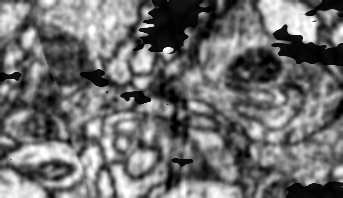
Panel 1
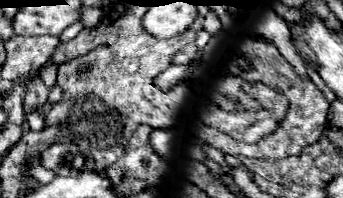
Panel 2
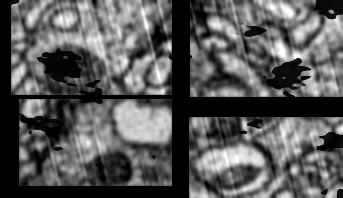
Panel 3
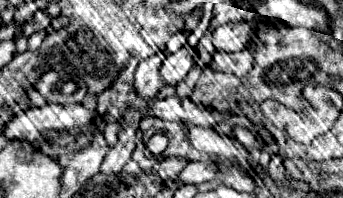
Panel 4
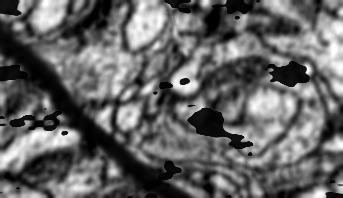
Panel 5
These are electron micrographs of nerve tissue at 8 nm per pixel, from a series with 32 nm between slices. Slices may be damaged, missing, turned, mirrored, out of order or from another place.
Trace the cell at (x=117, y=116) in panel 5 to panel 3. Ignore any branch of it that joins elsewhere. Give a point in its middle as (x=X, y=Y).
(x=159, y=75)

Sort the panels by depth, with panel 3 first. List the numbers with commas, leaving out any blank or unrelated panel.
3, 1, 2, 4, 5

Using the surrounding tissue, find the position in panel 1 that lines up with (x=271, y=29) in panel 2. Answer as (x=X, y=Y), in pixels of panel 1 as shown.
(x=301, y=26)

